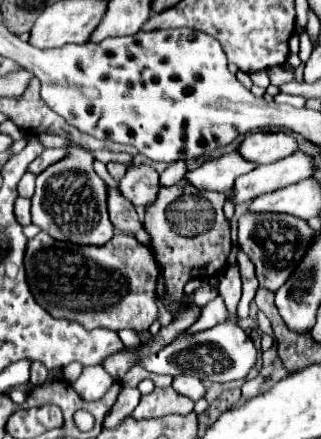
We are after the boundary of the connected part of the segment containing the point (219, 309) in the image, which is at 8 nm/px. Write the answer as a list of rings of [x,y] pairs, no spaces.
[[[217,297],[217,299],[213,299],[211,303],[207,303],[207,305],[203,307],[201,317],[189,327],[189,333],[197,333],[197,331],[211,329],[211,327],[215,327],[217,323],[223,323],[223,321],[227,321],[227,319],[231,319],[231,313],[227,311],[223,299]]]

